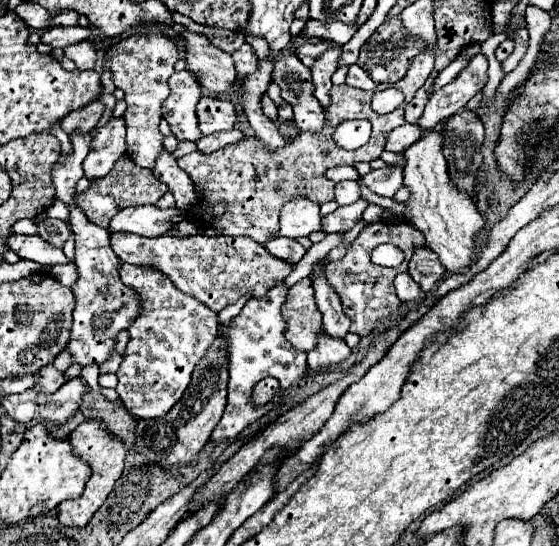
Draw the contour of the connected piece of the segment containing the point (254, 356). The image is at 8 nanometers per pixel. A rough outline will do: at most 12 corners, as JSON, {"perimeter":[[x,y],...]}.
{"perimeter":[[283,282],[249,298],[227,330],[231,378],[211,434],[235,438],[269,410],[251,402],[273,376],[279,392],[307,372],[283,336]]}

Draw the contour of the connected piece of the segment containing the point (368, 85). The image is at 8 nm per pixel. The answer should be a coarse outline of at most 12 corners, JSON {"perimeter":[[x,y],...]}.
{"perimeter":[[357,64],[349,66],[347,84],[375,90],[375,82]]}

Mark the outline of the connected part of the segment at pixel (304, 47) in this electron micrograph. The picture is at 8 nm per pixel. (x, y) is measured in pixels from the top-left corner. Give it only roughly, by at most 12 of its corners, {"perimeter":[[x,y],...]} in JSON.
{"perimeter":[[333,42],[297,46],[293,54],[317,58],[325,52]]}

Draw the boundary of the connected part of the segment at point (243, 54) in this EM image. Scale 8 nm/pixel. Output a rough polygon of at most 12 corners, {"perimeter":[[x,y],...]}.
{"perimeter":[[249,44],[231,54],[241,78],[257,70],[257,56]]}

